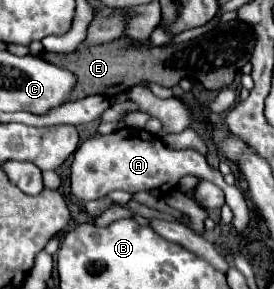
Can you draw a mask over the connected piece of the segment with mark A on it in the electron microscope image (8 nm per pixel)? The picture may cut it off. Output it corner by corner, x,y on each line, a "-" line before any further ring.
123,127
119,131
113,131
111,135
97,135
83,141
77,151
75,159
71,163
71,189
73,195
81,201
99,199
111,191
155,191
157,195
167,195
177,181
183,175
195,175
203,177
215,185
219,185
225,191
225,201
233,211
233,227
237,231
245,231
251,223
251,209
245,199
245,193
239,185
227,185
223,181
223,175
219,169
213,169
205,155
201,155
195,149
169,149
157,135
147,133
145,129
133,129

